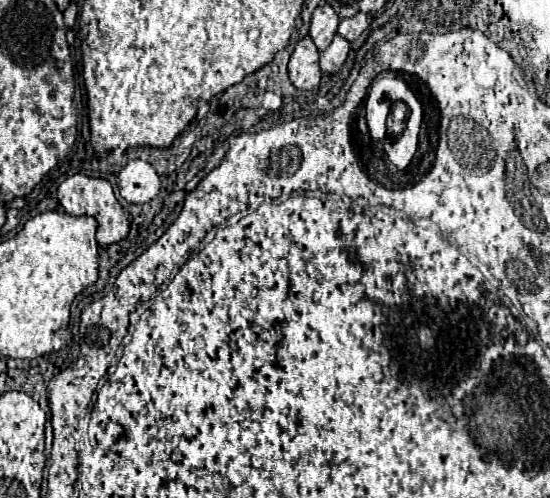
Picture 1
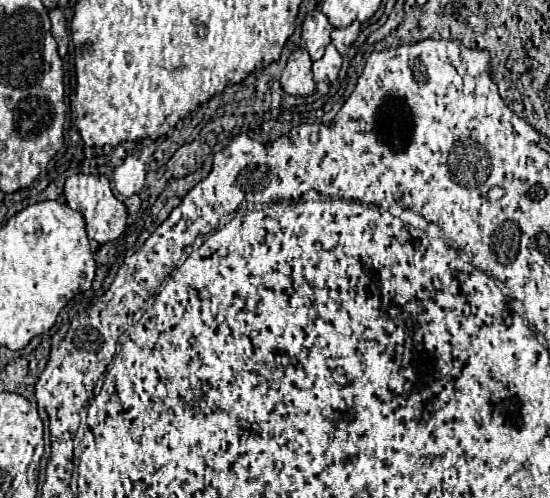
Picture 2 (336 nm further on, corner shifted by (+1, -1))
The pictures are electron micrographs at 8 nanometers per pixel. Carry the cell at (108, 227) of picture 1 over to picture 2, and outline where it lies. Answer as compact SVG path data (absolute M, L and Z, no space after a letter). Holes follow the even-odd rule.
M73 175L65 181L63 195L65 195L69 207L83 213L85 231L87 231L89 239L103 245L103 243L115 241L125 231L127 207L121 201L117 201L117 197L111 193L109 179L105 175Z

